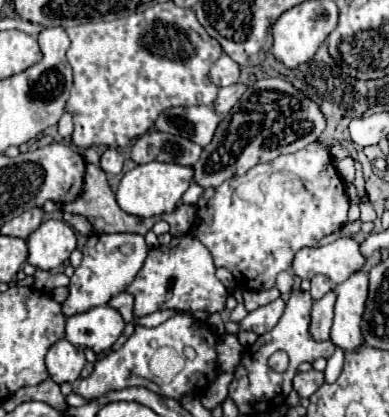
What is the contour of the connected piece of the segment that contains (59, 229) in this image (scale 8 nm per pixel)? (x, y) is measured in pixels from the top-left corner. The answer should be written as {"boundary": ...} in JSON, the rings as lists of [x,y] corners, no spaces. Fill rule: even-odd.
{"boundary":[[[49,219],[43,221],[41,227],[27,239],[27,247],[27,261],[33,267],[51,271],[65,263],[69,255],[77,249],[77,235],[67,223],[59,219]]]}

